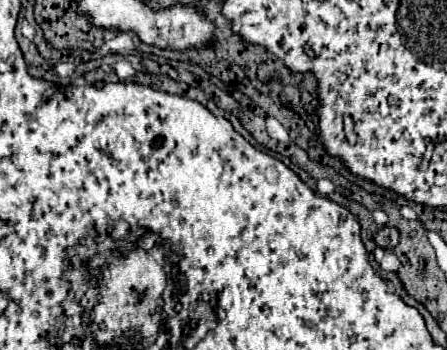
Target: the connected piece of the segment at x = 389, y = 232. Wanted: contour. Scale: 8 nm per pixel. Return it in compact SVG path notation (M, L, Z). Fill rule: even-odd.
M385 225L385 227L377 233L375 243L377 243L379 247L395 247L395 245L399 243L399 231L397 231L395 227L387 227L387 225Z

